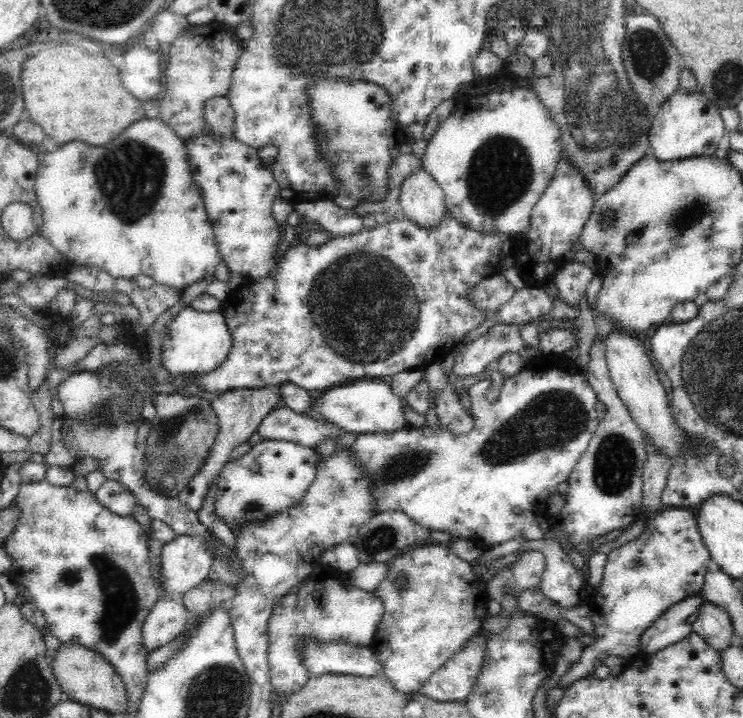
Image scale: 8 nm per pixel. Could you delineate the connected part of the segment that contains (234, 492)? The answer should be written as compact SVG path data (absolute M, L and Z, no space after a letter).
M266 440L257 443L239 460L227 463L219 472L214 512L234 533L239 525L260 521L274 512L292 508L303 500L317 475L320 455L315 449L293 441Z

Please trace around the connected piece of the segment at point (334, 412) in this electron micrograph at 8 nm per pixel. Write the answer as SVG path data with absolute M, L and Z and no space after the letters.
M366 379L328 389L313 402L313 412L346 432L393 432L407 424L403 406L386 379Z

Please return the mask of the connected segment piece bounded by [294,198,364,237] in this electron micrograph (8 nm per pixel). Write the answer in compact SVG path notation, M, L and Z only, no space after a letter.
M332 198L302 202L295 205L294 210L336 237L352 235L364 229L361 217L348 208L338 206Z

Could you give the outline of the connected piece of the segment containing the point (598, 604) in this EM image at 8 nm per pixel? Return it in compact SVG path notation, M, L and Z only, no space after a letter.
M676 507L664 508L662 511L645 519L646 525L640 535L632 541L617 547L608 554L606 566L598 592L594 594L592 615L595 624L596 641L585 647L580 658L560 677L557 686L563 690L570 688L576 680L594 676L592 660L595 665L602 664L607 656L621 656L628 660L639 652L639 640L657 618L660 618L673 604L692 597L704 586L704 574L709 571L710 554L701 539L696 524L696 517L687 509Z

